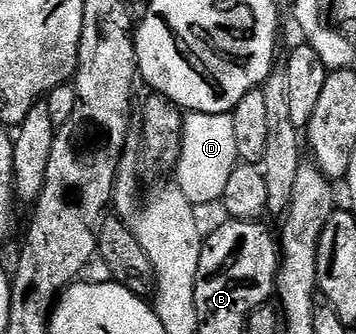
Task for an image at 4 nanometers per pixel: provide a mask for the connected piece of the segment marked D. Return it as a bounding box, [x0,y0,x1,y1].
[176,112,240,205]

